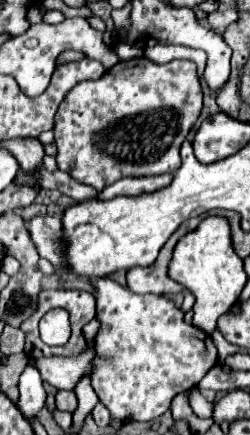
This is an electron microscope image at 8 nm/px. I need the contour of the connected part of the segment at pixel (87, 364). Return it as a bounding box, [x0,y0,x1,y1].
[30,340,94,390]

